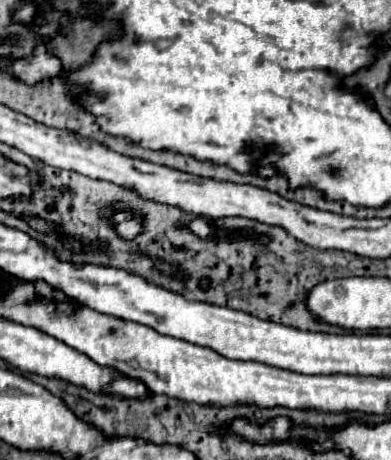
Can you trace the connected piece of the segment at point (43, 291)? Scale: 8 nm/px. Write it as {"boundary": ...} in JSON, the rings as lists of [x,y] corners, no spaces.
{"boundary":[[[37,280],[37,282],[35,282],[35,290],[37,290],[37,294],[39,294],[39,296],[43,296],[43,298],[53,298],[53,300],[69,300],[63,292],[53,290],[51,286],[43,284],[41,280]]]}

